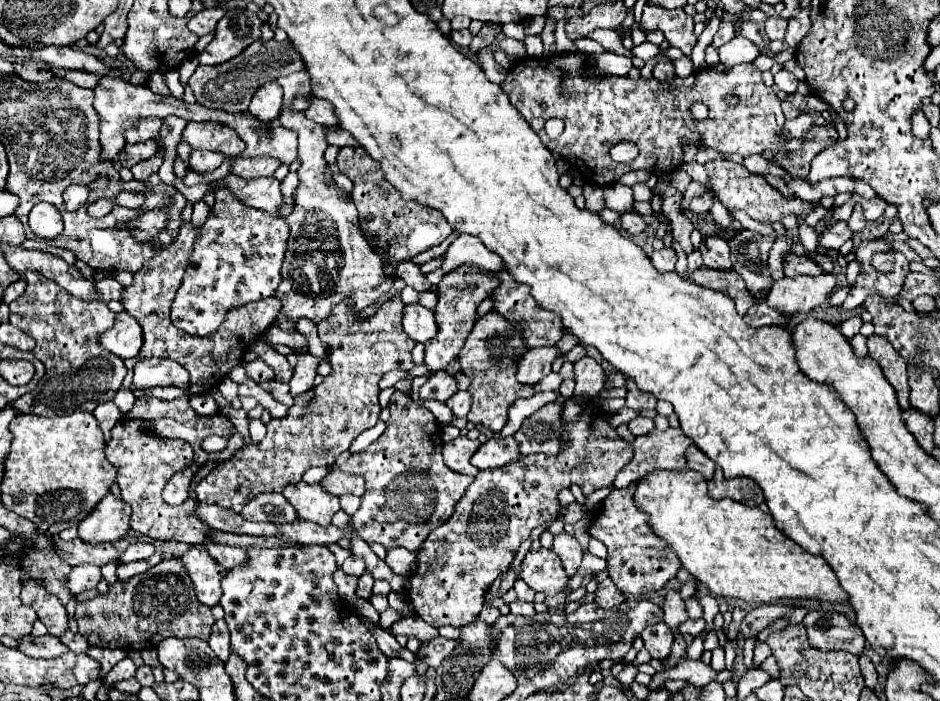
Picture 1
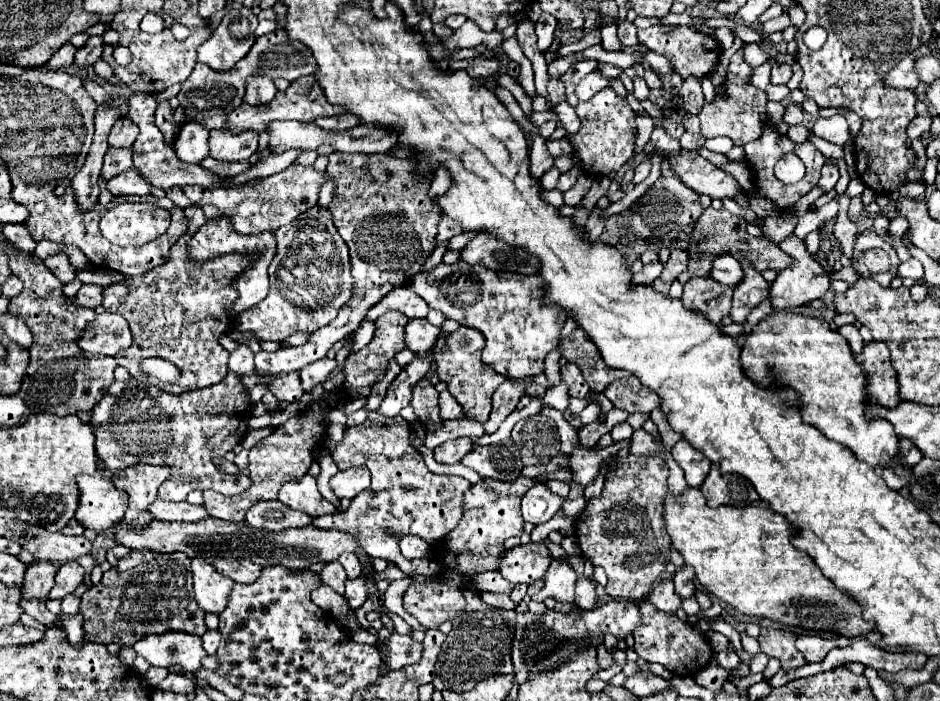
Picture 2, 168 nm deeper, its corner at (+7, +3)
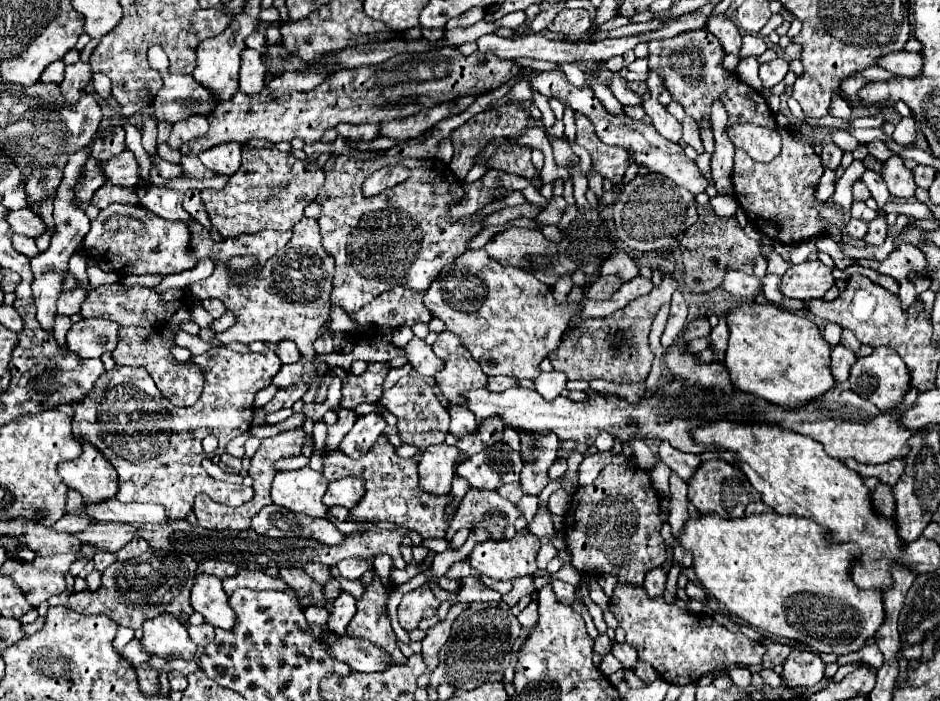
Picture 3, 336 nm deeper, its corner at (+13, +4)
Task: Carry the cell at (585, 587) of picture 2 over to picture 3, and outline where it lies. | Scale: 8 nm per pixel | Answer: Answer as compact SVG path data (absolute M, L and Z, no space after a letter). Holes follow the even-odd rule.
M553 581L551 585L553 585L555 595L557 595L563 603L573 605L573 601L575 601L575 587L573 587L573 585L569 585L569 583L565 583L565 581Z

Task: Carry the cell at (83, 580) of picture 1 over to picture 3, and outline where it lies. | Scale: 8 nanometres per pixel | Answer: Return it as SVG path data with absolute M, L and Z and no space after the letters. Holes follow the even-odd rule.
M9 559L3 563L1 573L9 575L15 585L21 587L25 599L37 607L47 601L51 595L65 591L65 575L61 573L41 573L31 563L21 563L17 559Z

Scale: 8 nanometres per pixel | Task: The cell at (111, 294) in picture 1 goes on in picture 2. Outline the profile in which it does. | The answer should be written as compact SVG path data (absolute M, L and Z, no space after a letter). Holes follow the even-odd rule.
M85 284L81 286L81 290L77 292L75 302L79 304L79 308L97 308L101 304L101 294L103 288L97 284Z

